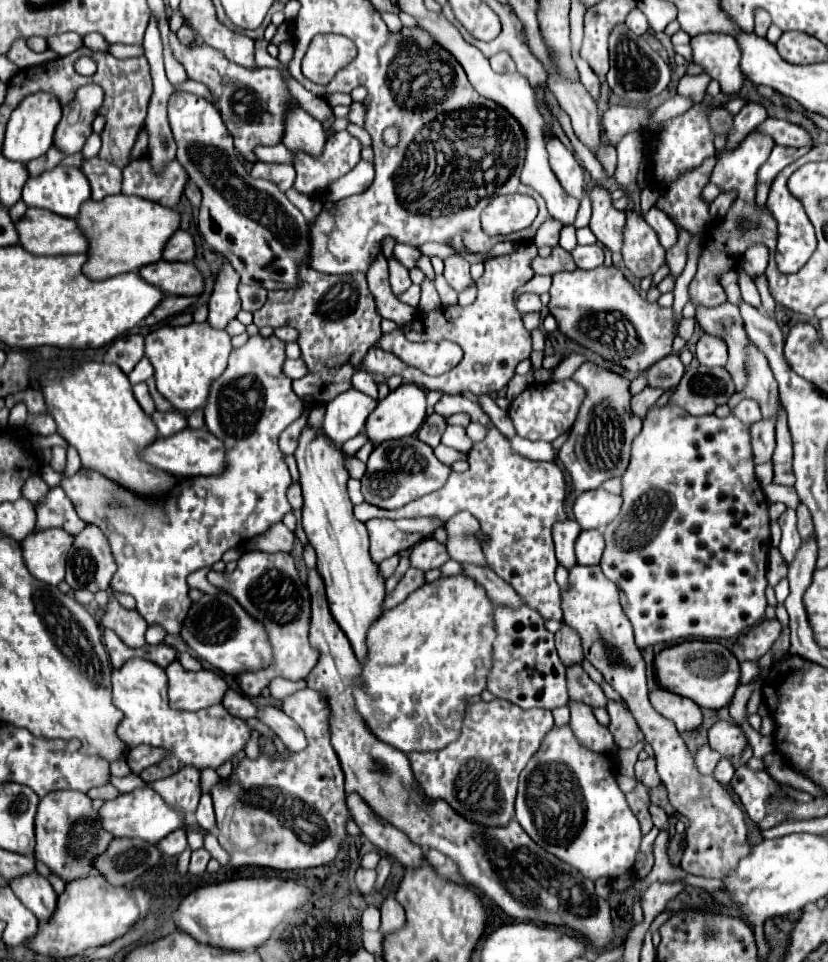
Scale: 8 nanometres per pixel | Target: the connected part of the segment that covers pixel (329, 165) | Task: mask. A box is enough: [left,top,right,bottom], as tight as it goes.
[294,131,360,197]

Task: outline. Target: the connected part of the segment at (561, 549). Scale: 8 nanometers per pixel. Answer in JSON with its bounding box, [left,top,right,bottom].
[552,519,580,567]

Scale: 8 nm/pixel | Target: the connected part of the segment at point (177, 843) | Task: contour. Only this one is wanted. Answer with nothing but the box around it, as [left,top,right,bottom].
[158,829,188,855]

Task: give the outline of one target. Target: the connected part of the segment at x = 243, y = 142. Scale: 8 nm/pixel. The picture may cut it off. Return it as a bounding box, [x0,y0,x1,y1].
[170,33,292,161]

